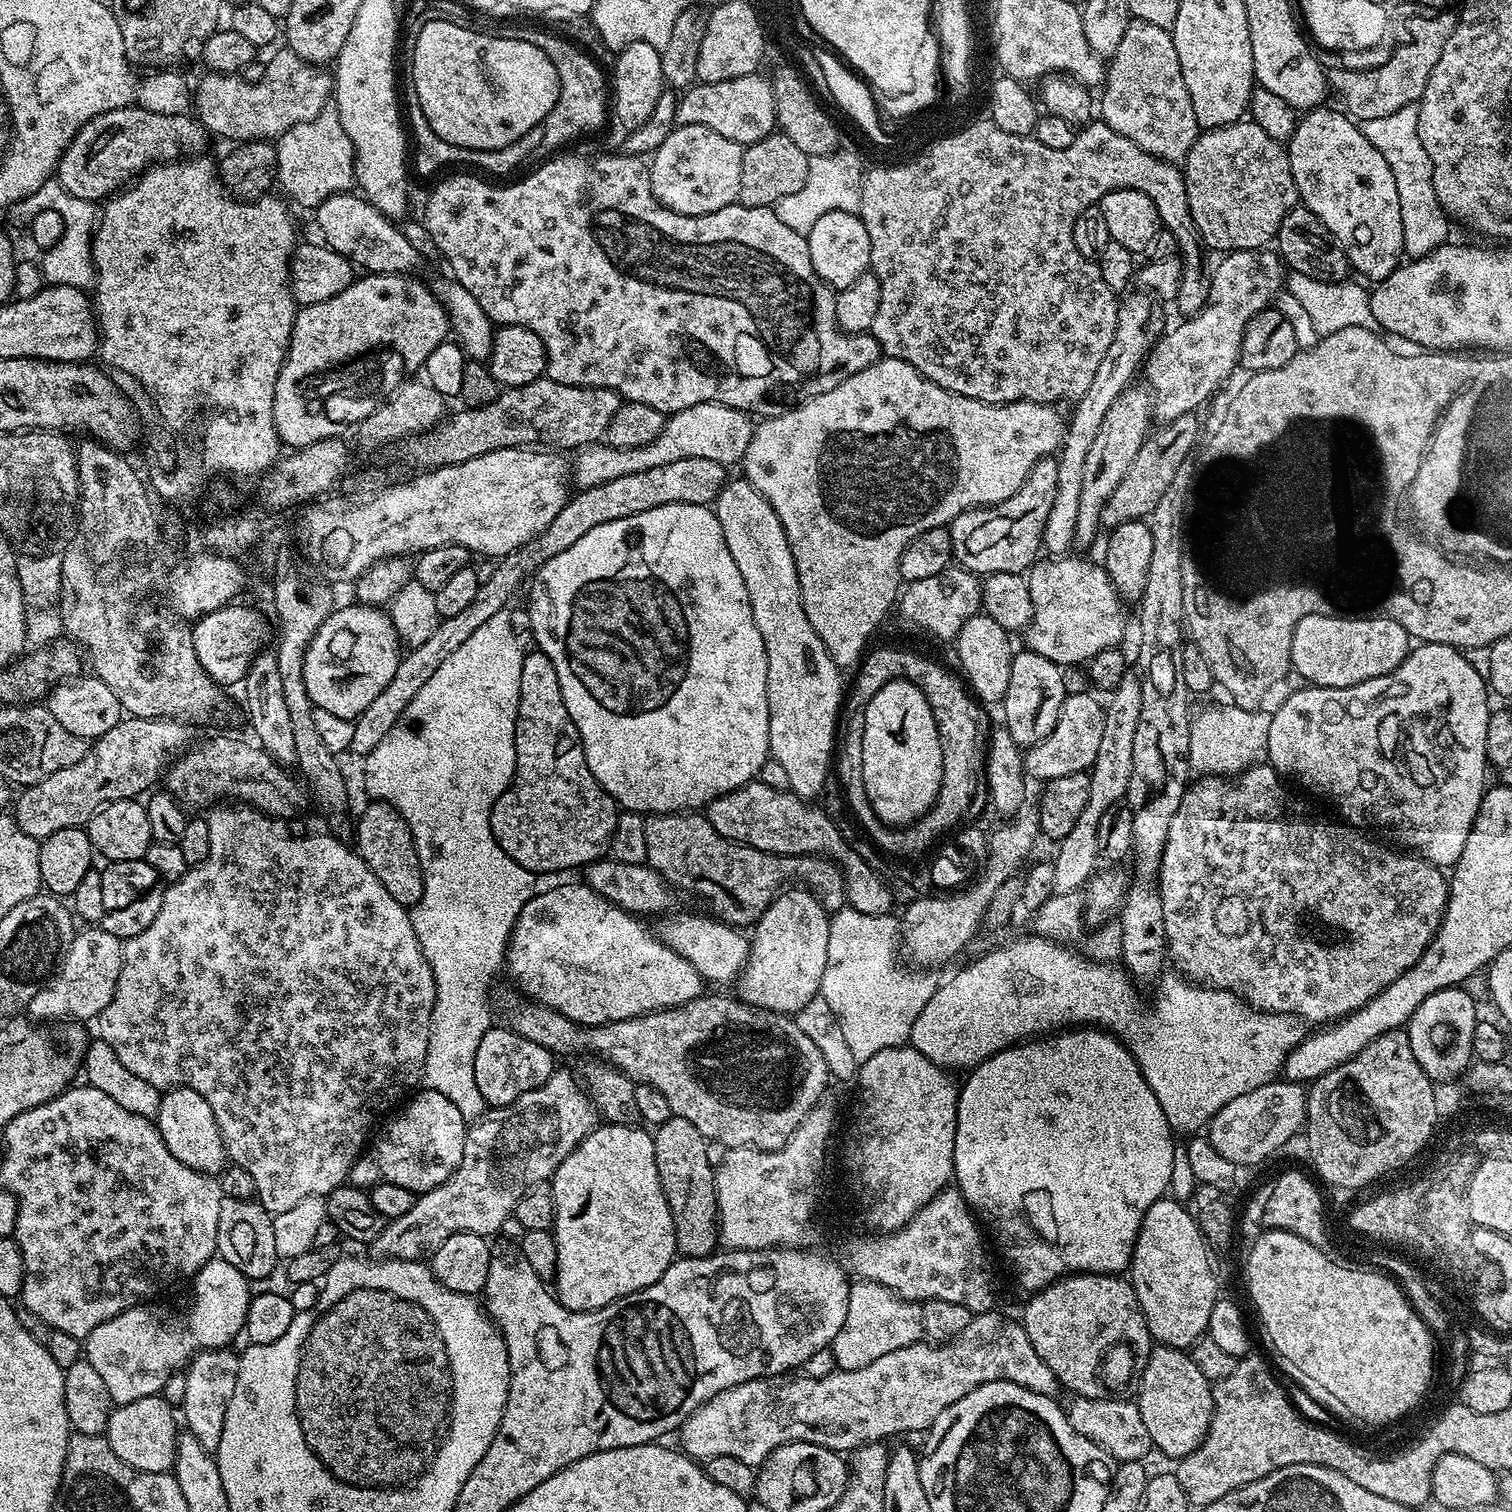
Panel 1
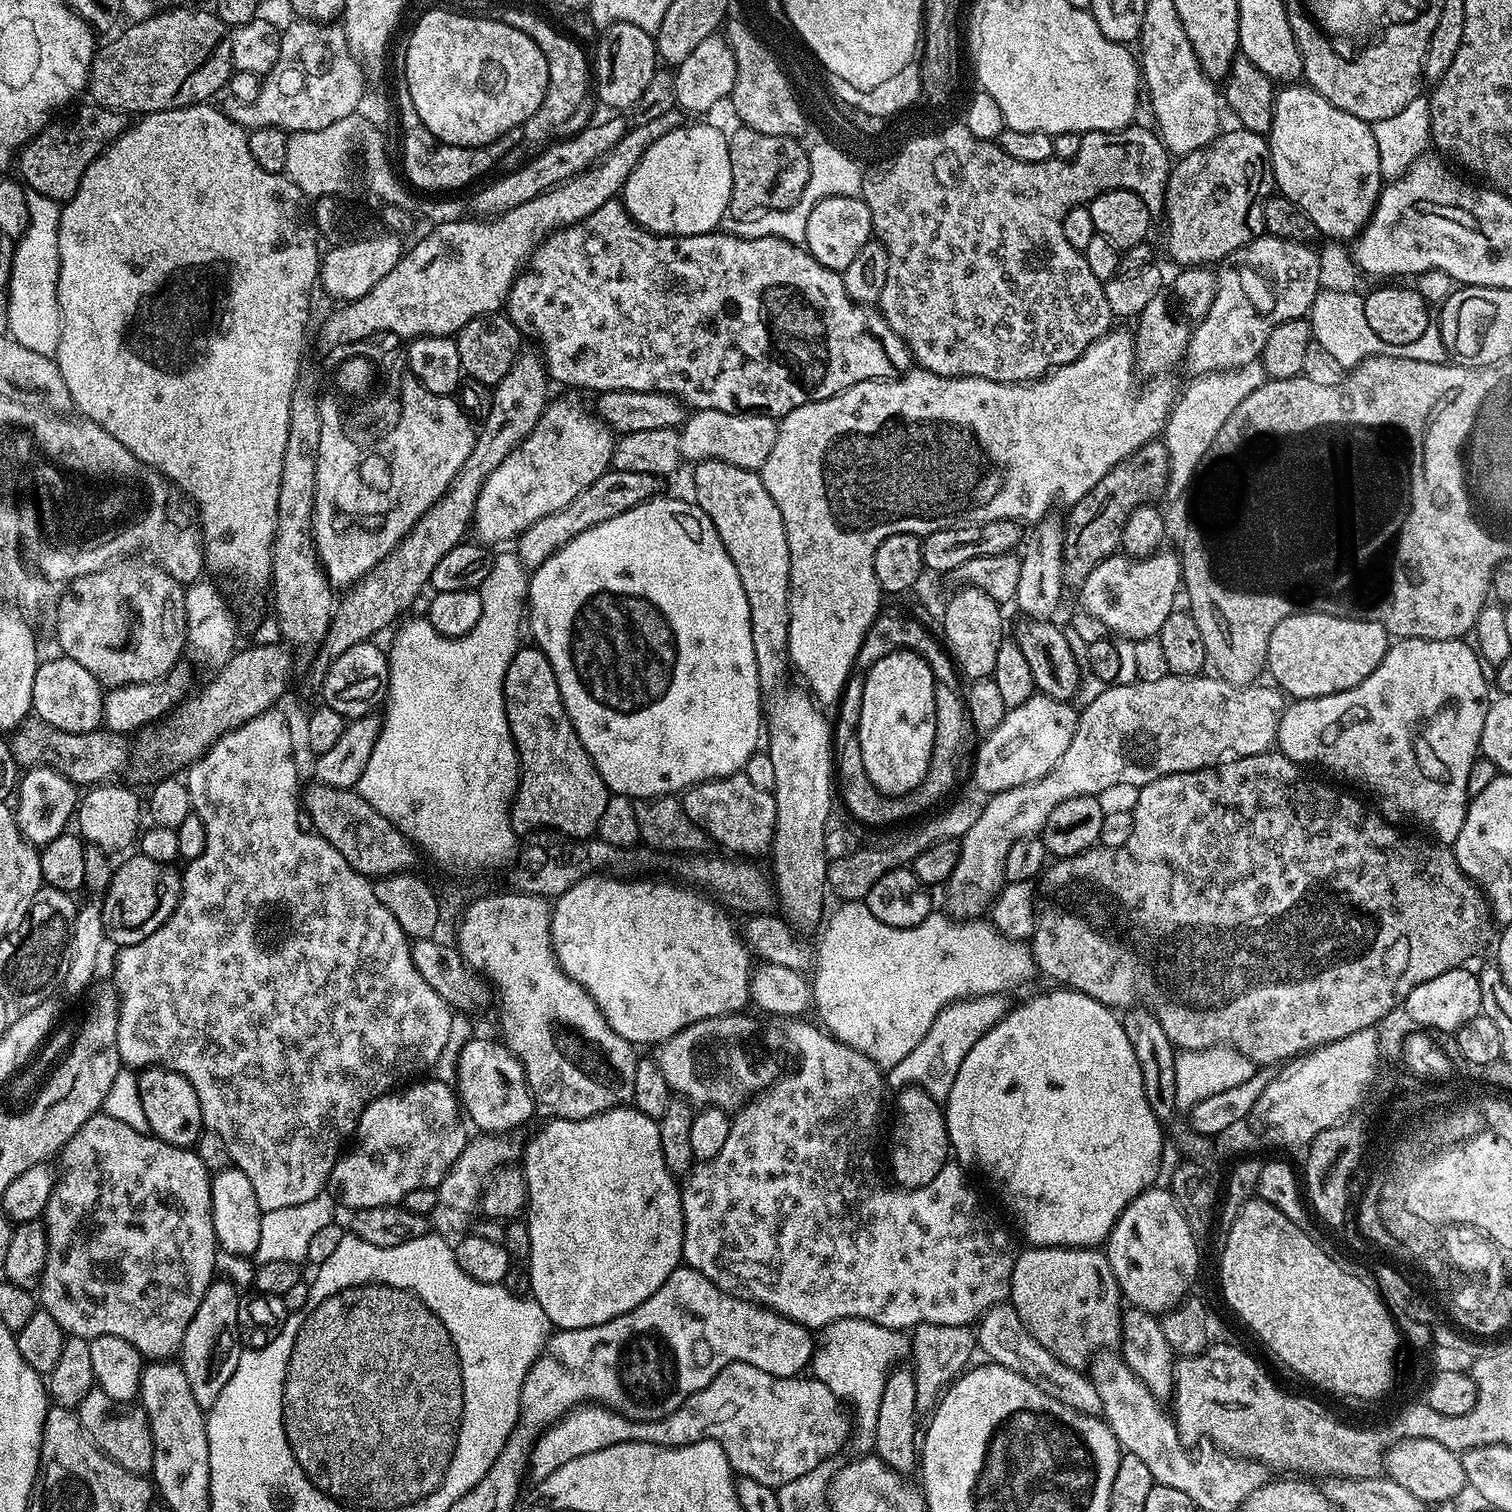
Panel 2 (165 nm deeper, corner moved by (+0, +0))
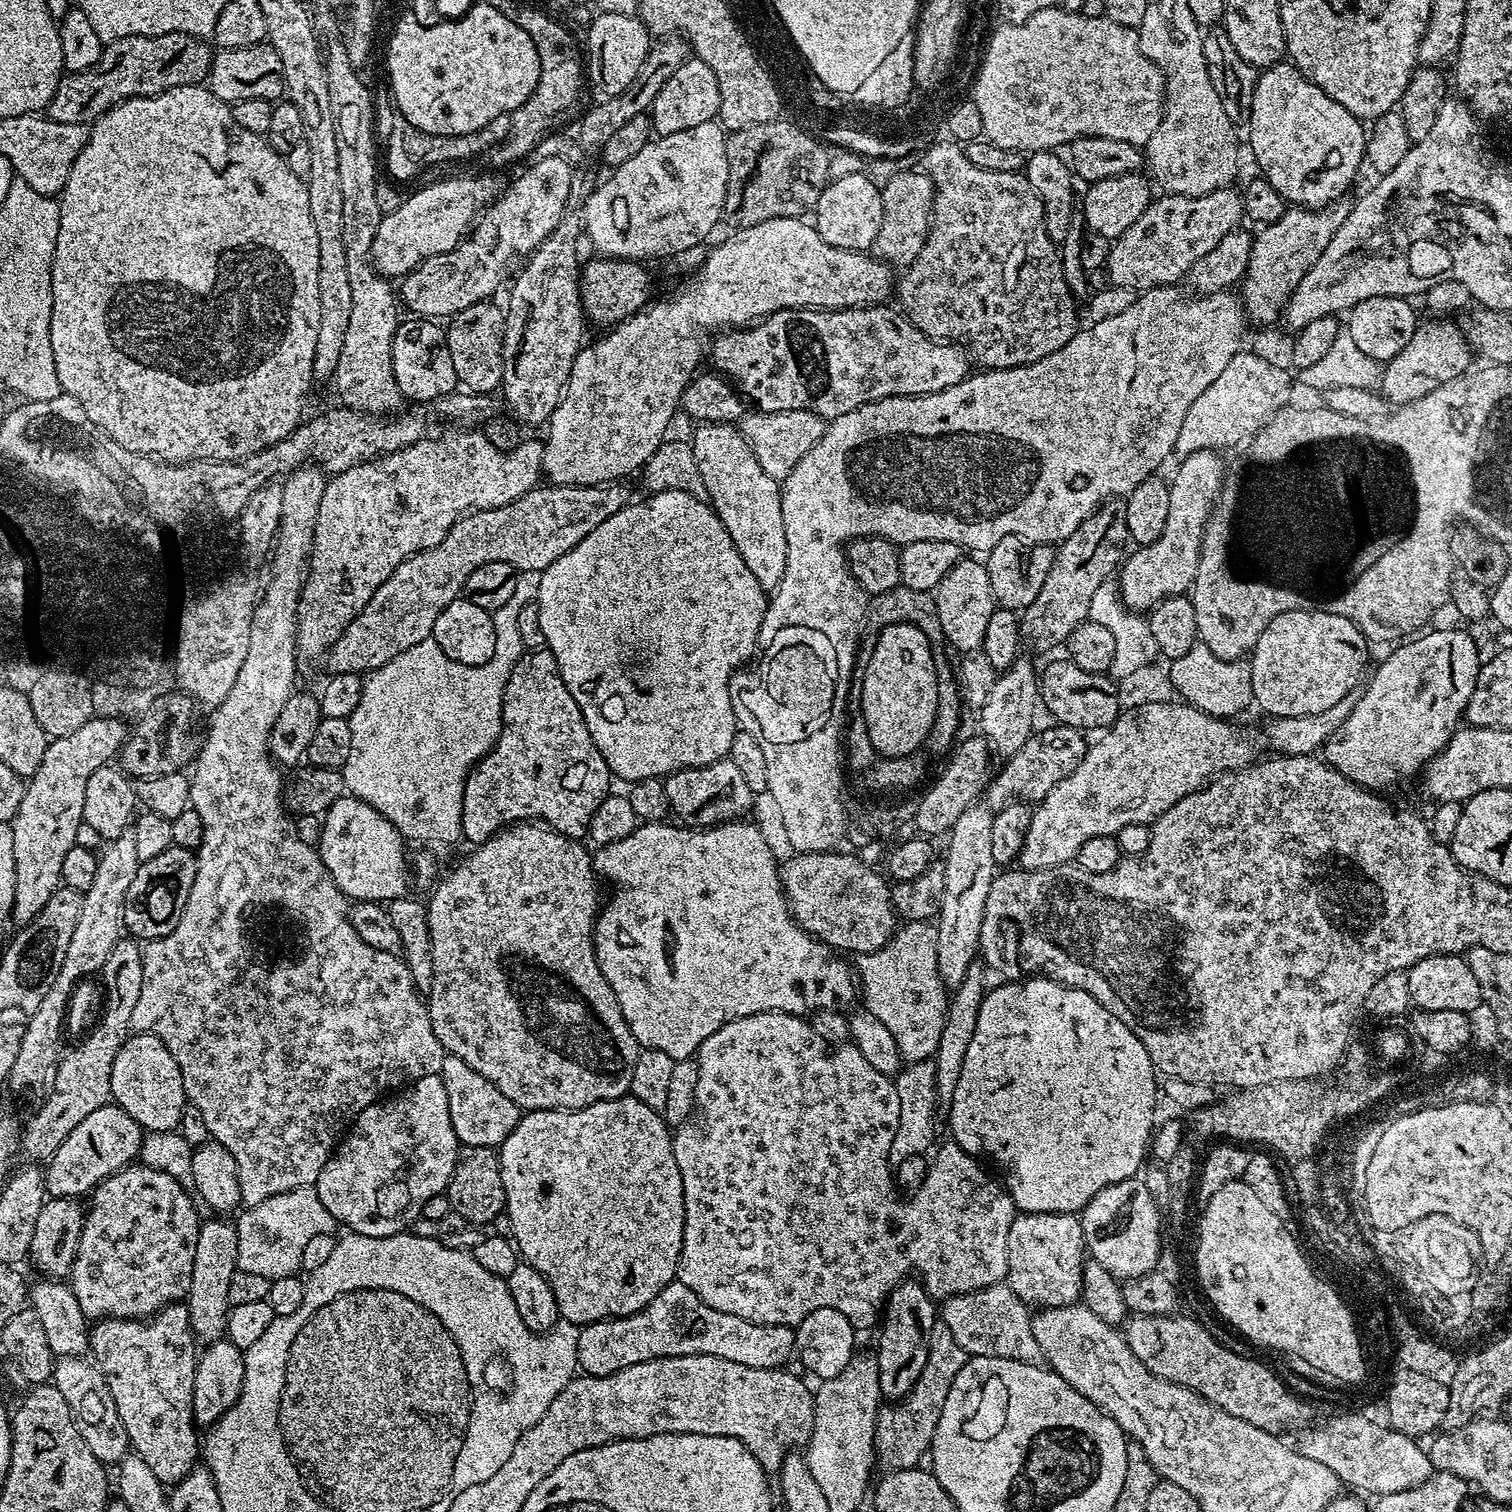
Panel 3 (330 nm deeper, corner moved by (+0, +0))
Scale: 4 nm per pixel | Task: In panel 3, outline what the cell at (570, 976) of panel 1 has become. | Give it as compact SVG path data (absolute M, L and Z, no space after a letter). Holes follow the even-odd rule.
M741 818L732 820L729 824L715 824L712 828L689 828L676 822L644 822L633 832L626 834L626 838L621 838L619 842L599 845L595 849L596 852L591 853L592 869L596 871L597 877L605 885L612 884L612 897L609 900L607 897L596 917L596 961L606 982L610 982L610 990L614 990L618 1006L622 1006L622 1018L626 1018L626 1026L630 1026L641 1049L666 1050L672 1060L687 1060L699 1053L702 1042L706 1042L710 1034L722 1030L738 1018L746 1018L759 1012L790 1012L793 1016L807 1017L824 1009L848 1010L853 1007L851 1004L858 1000L858 980L853 969L852 972L848 969L848 964L844 961L847 959L834 954L833 949L804 931L792 917L780 881L778 859L776 860L775 854L772 853L763 830L756 824L747 824L748 822L747 819Z

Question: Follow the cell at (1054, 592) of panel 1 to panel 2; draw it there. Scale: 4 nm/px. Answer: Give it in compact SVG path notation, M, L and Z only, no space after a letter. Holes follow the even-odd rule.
M1157 551L1151 556L1133 558L1123 554L1113 554L1106 557L1101 564L1094 566L1090 574L1079 585L1080 600L1084 608L1104 628L1117 632L1117 637L1133 642L1141 642L1147 636L1155 637L1159 633L1162 622L1177 607L1176 591L1180 588L1180 560L1172 552Z

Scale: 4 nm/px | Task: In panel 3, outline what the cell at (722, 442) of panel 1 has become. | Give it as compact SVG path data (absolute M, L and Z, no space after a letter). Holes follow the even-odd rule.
M759 410L745 411L738 421L738 427L747 440L750 450L758 458L762 470L770 474L777 482L783 482L802 462L802 458L822 438L826 421L822 416L816 416L806 410L782 410L781 412L761 412Z

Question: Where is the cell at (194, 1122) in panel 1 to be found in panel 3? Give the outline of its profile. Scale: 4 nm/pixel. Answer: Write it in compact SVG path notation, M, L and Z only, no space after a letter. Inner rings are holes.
M149 1032L129 1035L122 1050L118 1050L114 1070L110 1070L110 1090L112 1100L130 1114L130 1118L134 1118L145 1133L172 1134L179 1129L186 1103L182 1074L178 1070L178 1062L174 1062L174 1054L170 1054L164 1043Z

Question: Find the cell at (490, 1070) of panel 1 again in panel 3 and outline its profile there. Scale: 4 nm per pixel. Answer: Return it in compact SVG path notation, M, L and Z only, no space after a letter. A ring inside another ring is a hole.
M445 1055L440 1071L442 1082L446 1086L446 1102L450 1105L450 1122L454 1122L454 1134L464 1146L486 1146L487 1148L496 1148L518 1126L522 1115L522 1109L490 1078L482 1078L478 1070L470 1070L466 1062L457 1056Z

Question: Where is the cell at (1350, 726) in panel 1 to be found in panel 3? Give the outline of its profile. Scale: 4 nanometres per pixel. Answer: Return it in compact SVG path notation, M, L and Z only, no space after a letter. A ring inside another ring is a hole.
M1456 628L1427 632L1420 634L1425 636L1417 635L1393 647L1396 649L1377 666L1368 689L1360 692L1350 718L1346 718L1346 722L1342 722L1342 726L1338 726L1338 730L1334 730L1334 734L1330 734L1324 743L1323 759L1337 768L1347 780L1353 780L1362 788L1384 790L1380 788L1396 784L1415 772L1416 775L1423 773L1428 763L1448 745L1464 720L1464 711L1470 702L1470 694L1474 694L1474 682L1480 673L1482 655L1476 649L1475 642Z

